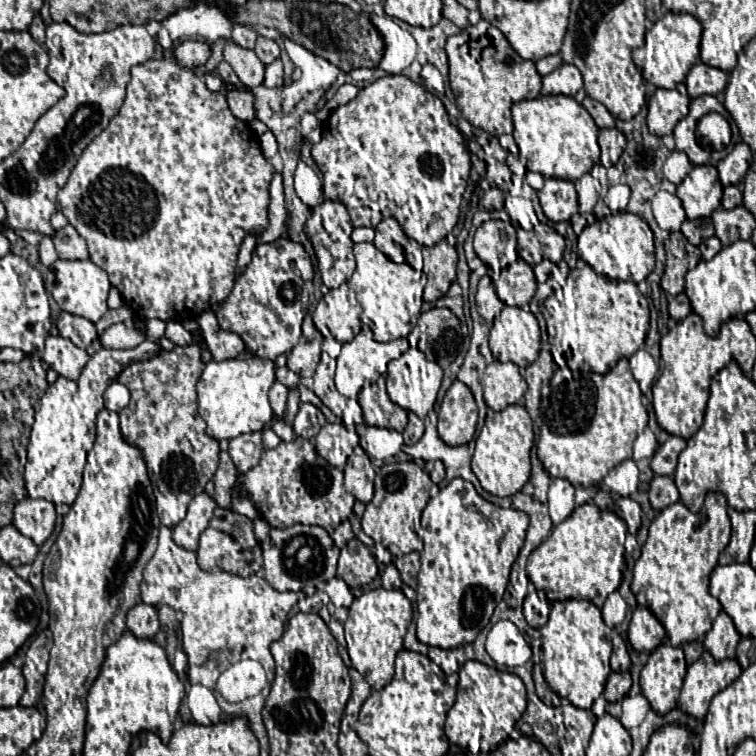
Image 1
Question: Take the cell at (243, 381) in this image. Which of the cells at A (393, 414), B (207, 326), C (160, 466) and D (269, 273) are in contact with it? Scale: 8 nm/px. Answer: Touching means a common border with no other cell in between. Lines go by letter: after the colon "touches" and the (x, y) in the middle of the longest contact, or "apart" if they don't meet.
A: apart
B: touches (223, 359)
C: touches (197, 407)
D: touches (264, 357)

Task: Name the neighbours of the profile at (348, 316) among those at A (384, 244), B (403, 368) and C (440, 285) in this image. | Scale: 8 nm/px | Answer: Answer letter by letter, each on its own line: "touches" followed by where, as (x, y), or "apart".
A: apart
B: apart
C: apart

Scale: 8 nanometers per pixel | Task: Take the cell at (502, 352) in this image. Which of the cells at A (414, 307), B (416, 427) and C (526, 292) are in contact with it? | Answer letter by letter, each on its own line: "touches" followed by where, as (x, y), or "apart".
A: apart
B: apart
C: touches (518, 306)

